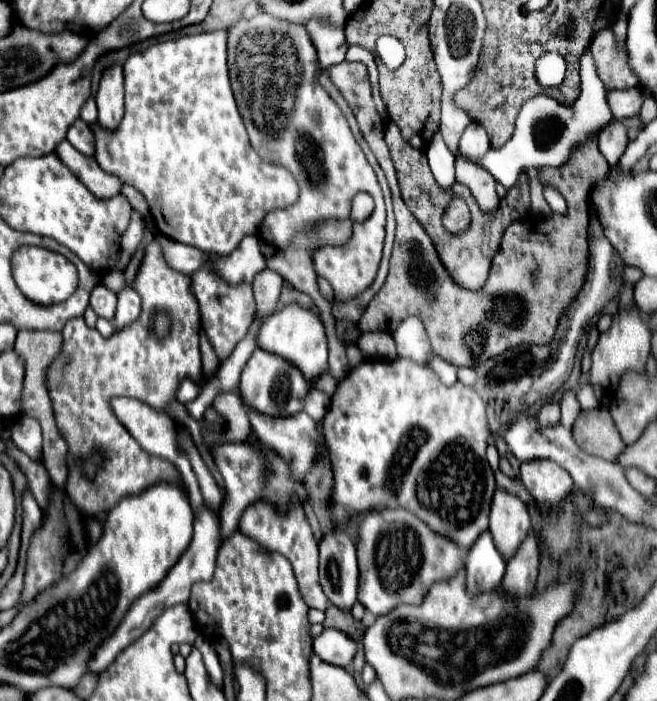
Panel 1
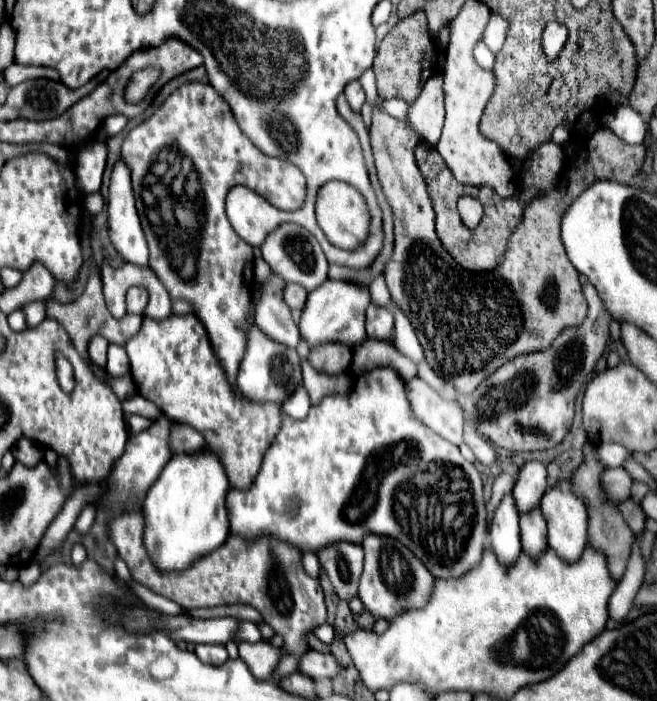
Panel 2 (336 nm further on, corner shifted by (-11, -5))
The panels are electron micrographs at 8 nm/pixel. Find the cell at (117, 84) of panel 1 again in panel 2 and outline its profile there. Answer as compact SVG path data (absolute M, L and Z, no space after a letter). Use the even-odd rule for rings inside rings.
M121 160L115 164L113 176L111 176L107 212L109 212L109 218L107 218L109 240L111 240L113 248L117 250L117 254L129 264L137 264L137 266L147 268L147 242L145 242L143 230L139 226L139 216L137 216L137 210L135 210L135 198L131 194L131 180L129 180L129 174L127 174L127 166L123 166Z

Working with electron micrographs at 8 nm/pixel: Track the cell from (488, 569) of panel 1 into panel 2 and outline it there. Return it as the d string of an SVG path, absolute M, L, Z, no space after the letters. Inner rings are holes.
M507 492L501 504L495 510L495 518L489 530L489 542L495 550L501 564L511 566L513 560L521 554L521 540L519 540L519 512L515 506L515 498Z

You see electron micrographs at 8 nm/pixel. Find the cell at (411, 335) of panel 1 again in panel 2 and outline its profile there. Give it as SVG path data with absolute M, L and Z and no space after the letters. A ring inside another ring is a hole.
M371 304L367 308L365 330L367 330L367 338L389 340L389 336L393 334L393 310L391 310L391 306Z

